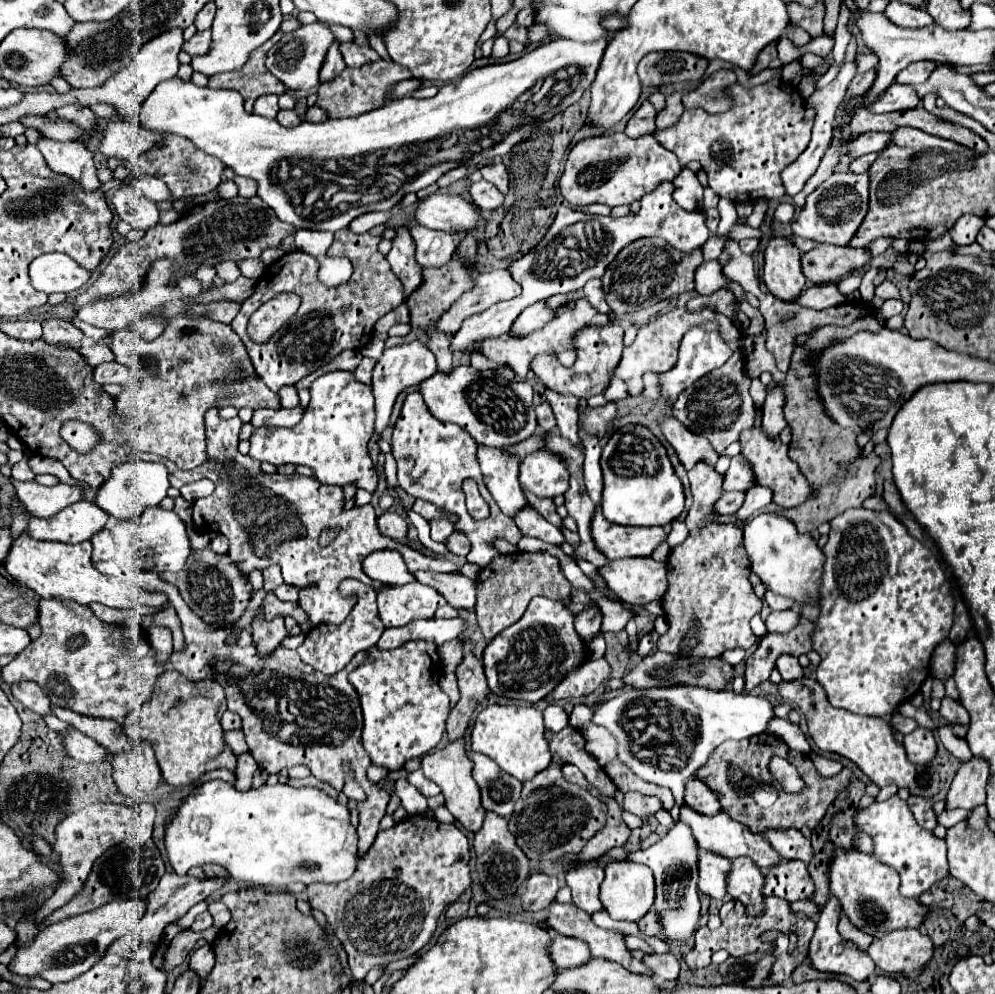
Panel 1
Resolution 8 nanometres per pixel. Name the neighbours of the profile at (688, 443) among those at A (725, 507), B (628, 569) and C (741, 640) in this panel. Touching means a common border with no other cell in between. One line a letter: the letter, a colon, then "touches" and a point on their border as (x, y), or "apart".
A: apart
B: apart
C: touches (699, 462)

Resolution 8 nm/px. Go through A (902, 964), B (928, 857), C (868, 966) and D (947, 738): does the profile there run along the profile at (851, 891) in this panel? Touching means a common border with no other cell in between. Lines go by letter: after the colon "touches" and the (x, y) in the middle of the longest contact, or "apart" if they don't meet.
A: touches (896, 929)
B: touches (898, 876)
C: touches (838, 900)
D: apart

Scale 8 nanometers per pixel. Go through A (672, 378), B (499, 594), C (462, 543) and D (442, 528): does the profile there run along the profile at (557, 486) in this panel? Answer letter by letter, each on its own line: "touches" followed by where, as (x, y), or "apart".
A: apart
B: apart
C: apart
D: apart

